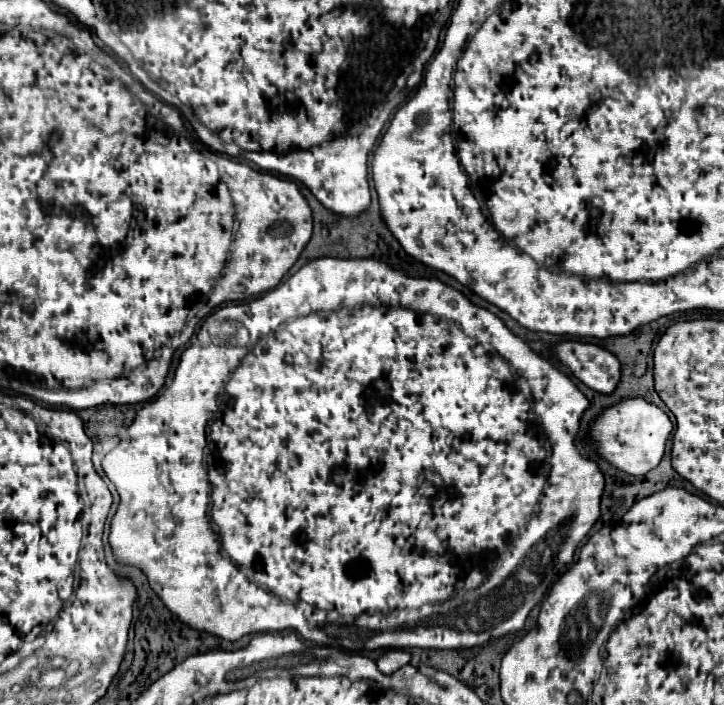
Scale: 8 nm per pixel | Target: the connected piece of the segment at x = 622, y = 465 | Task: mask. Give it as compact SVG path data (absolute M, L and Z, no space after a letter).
M638 397L638 399L626 399L616 407L606 409L604 415L592 423L588 439L596 445L598 453L608 463L616 465L628 475L640 477L652 471L662 461L670 433L672 433L672 421L668 419L668 415L656 405Z

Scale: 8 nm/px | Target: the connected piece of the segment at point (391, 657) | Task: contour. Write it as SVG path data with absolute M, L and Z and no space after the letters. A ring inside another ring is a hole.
M390 649L390 651L386 651L376 663L378 663L378 669L380 669L384 675L390 675L390 673L398 671L400 667L408 665L410 659L412 659L410 651L406 651L406 649Z

